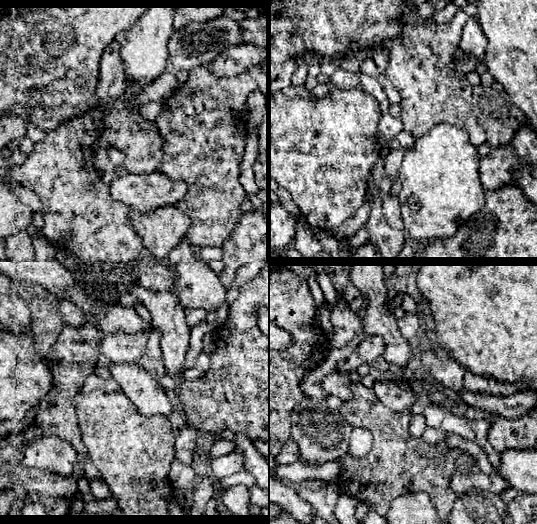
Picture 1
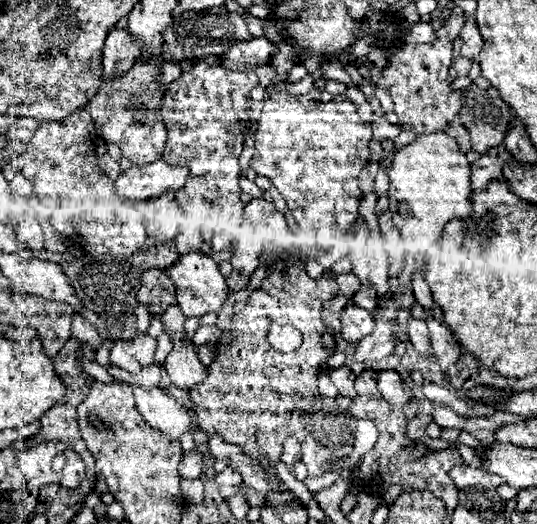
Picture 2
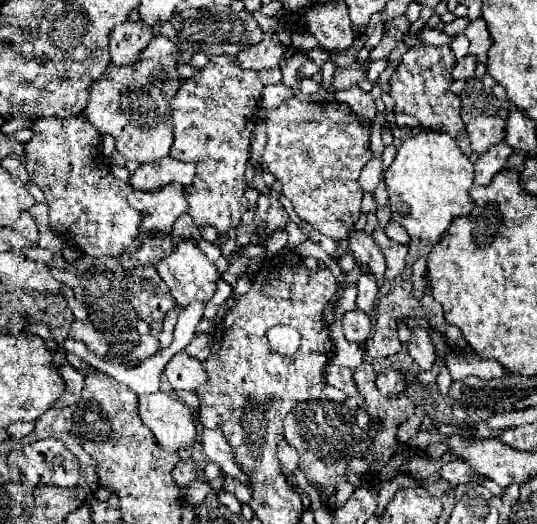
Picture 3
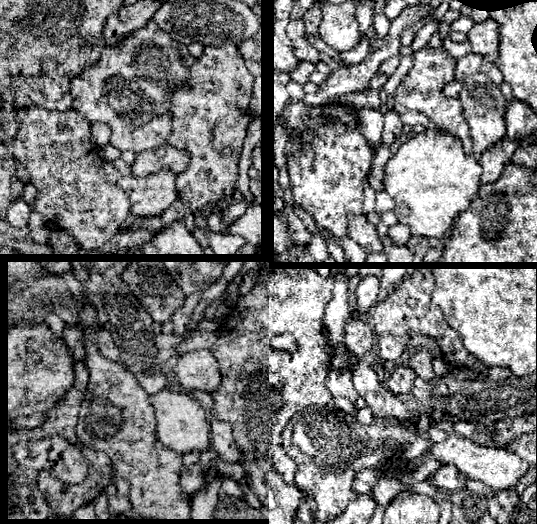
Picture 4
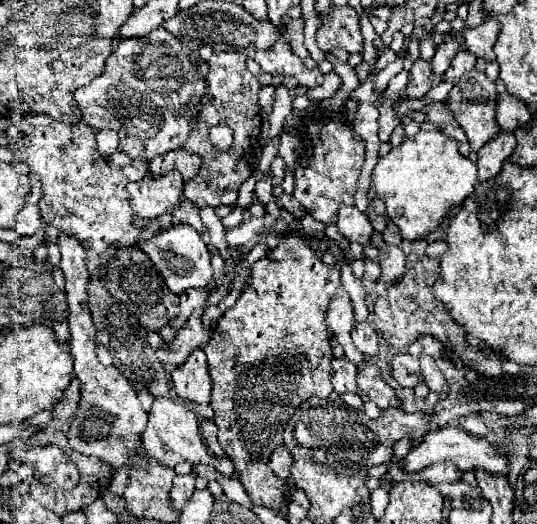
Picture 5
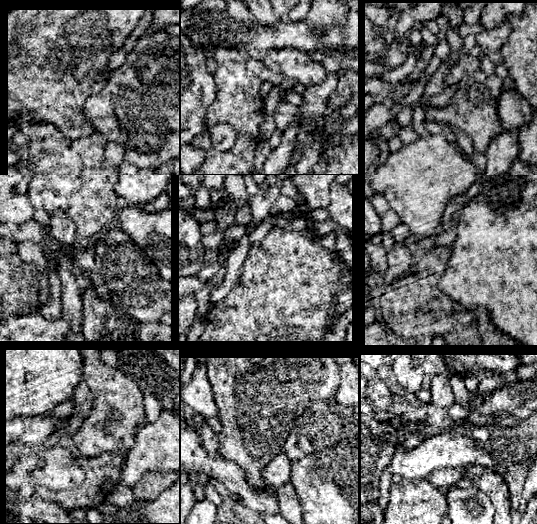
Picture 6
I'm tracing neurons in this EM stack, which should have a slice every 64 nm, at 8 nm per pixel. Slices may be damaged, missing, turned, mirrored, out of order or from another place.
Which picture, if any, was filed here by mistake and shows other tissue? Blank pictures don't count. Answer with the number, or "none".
none

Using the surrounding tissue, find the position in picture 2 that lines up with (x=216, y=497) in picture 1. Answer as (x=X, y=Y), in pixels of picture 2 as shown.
(x=221, y=506)

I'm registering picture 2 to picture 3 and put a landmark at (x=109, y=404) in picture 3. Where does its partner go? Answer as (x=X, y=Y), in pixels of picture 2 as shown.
(x=113, y=404)

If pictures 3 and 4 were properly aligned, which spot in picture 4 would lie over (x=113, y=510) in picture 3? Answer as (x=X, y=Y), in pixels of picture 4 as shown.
(x=121, y=505)

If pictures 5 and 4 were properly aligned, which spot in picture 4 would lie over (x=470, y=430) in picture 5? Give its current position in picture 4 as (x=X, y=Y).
(x=469, y=436)

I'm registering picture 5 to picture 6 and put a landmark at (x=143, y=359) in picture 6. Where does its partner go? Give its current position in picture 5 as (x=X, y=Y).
(x=137, y=360)

